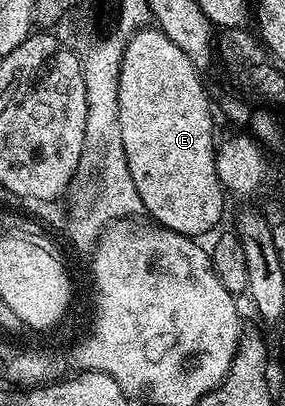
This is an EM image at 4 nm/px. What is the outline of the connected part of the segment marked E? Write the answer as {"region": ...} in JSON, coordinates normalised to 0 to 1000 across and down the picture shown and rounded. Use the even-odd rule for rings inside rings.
{"region":[[[551,69],[488,74],[467,89],[467,99],[453,99],[453,108],[439,118],[439,138],[425,148],[425,177],[418,180],[425,355],[439,355],[439,394],[453,404],[453,433],[467,433],[467,453],[481,453],[481,483],[495,483],[505,520],[519,530],[530,525],[544,534],[533,539],[554,554],[572,557],[582,567],[604,567],[677,589],[695,589],[698,576],[733,574],[779,542],[782,485],[789,485],[789,470],[782,456],[768,448],[761,414],[754,411],[761,337],[754,340],[754,300],[740,293],[740,251],[726,244],[726,222],[712,214],[698,182],[702,175],[663,148],[663,138],[649,138],[649,128],[635,128],[635,118],[621,118],[621,108],[607,108],[607,99],[593,99],[593,89],[579,89]]]}

